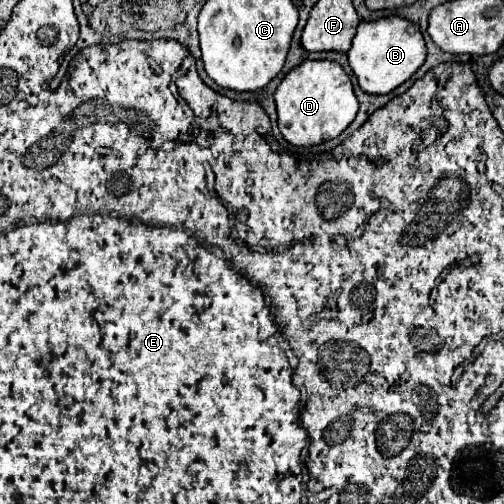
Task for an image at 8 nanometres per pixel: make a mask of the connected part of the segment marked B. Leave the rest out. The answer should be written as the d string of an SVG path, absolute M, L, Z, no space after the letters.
M388 16L372 22L360 22L352 48L348 50L350 68L366 94L388 94L406 82L424 62L426 46L420 28L400 16Z

